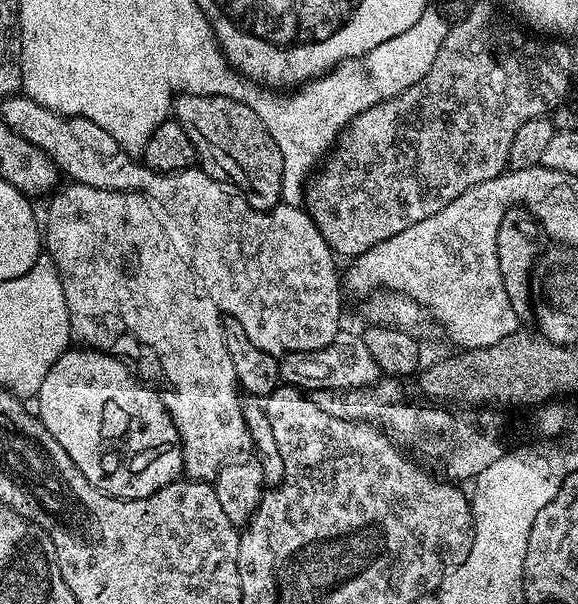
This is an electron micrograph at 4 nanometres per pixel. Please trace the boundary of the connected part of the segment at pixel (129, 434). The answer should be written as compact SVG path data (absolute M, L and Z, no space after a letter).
M71 346L66 349L64 355L56 358L52 370L48 370L48 378L44 378L43 384L40 385L40 390L36 397L36 403L38 403L36 415L48 430L48 434L52 434L52 438L56 438L56 442L60 442L60 446L64 446L64 454L68 454L68 458L72 458L76 470L80 470L80 474L84 474L84 478L88 478L88 482L92 482L92 486L96 486L96 490L100 490L104 494L115 496L121 500L148 498L148 494L156 494L156 490L174 483L184 472L180 434L172 422L170 412L166 408L165 399L161 395L157 396L150 388L153 387L147 381L139 378L131 365L118 359L118 357L110 356L107 352L97 352L95 348Z

